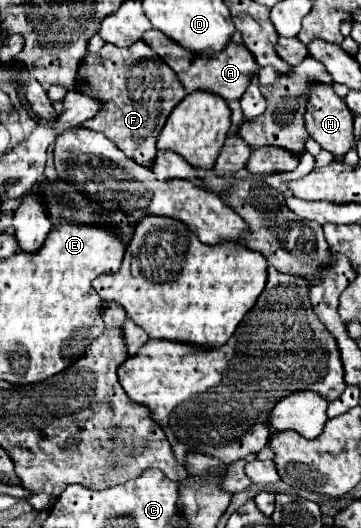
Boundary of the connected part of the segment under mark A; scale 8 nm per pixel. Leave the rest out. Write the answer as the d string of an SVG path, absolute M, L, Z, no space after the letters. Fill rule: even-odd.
M229 41L225 45L225 49L221 49L221 51L213 53L213 55L209 53L209 55L197 57L191 63L191 67L185 73L179 75L179 79L185 85L187 93L191 93L195 89L203 89L203 91L217 93L217 95L221 95L227 101L233 101L233 99L241 99L241 95L247 91L247 87L251 85L251 79L257 73L259 73L259 65L257 65L255 57L251 55L251 51L247 51L243 43Z

